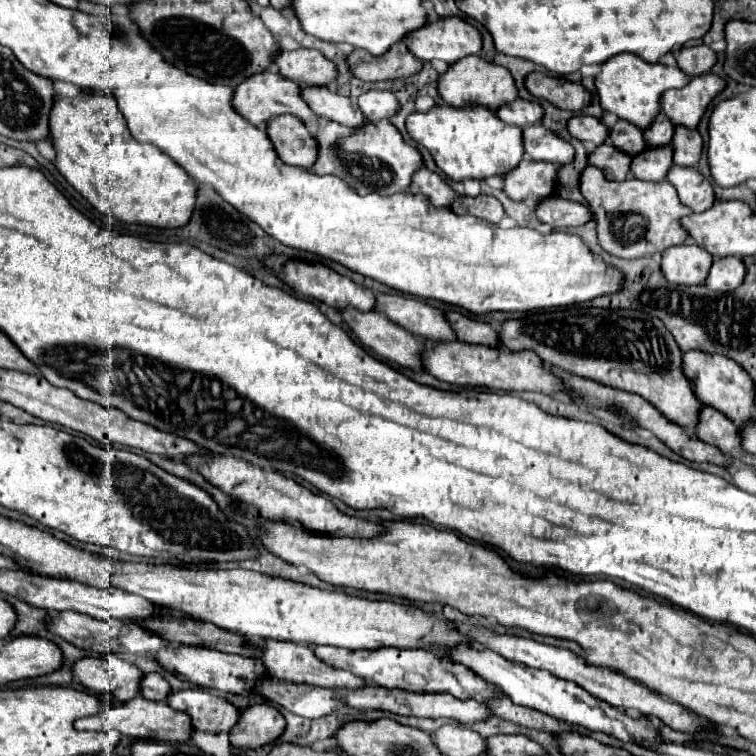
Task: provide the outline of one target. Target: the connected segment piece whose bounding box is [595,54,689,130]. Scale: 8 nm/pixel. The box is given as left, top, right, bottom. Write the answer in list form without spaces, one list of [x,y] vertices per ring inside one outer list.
[[[617,54],[601,64],[601,72],[595,76],[595,90],[599,96],[599,104],[605,112],[613,112],[619,118],[635,124],[637,128],[647,128],[653,122],[653,116],[659,112],[659,96],[669,88],[681,88],[689,82],[689,78],[679,70],[663,64],[649,64],[639,56]]]

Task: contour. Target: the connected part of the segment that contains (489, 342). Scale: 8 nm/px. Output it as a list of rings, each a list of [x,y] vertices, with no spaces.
[[[445,312],[445,318],[449,320],[453,332],[457,334],[457,340],[469,342],[469,344],[485,344],[485,346],[499,346],[497,330],[491,328],[487,322],[473,320],[463,316],[461,312]]]

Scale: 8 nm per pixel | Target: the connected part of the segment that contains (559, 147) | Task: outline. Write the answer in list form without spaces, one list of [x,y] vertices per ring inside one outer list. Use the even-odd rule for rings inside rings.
[[[541,124],[527,126],[523,130],[523,146],[525,154],[537,162],[551,162],[551,164],[569,164],[573,162],[575,150],[569,142],[561,140],[551,130],[543,128]]]

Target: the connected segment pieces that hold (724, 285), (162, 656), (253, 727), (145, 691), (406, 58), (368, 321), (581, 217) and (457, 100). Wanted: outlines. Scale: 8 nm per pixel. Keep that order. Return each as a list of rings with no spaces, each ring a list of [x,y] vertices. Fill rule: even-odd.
[[[725,256],[717,258],[705,278],[705,286],[709,290],[733,290],[741,284],[745,276],[745,264],[737,256]]]
[[[167,646],[167,648],[161,648],[153,660],[161,668],[169,670],[171,674],[181,676],[183,680],[187,680],[195,686],[211,688],[211,690],[219,690],[219,692],[227,692],[227,694],[251,694],[255,680],[265,676],[265,668],[263,668],[261,660],[239,656],[239,654],[225,654],[219,650],[211,650],[211,648]]]
[[[251,704],[239,710],[239,720],[229,732],[229,742],[235,748],[261,748],[281,736],[285,718],[281,712],[267,704]]]
[[[145,674],[139,682],[139,692],[147,700],[165,700],[169,694],[169,684],[161,674]]]
[[[403,42],[393,44],[389,52],[381,56],[371,56],[365,50],[353,50],[347,58],[347,66],[351,74],[359,80],[395,80],[395,78],[407,78],[421,70],[421,60],[417,60],[413,54],[409,54],[407,46]]]
[[[341,308],[341,318],[343,322],[353,330],[353,334],[361,340],[361,344],[369,346],[371,350],[375,350],[381,358],[389,360],[389,362],[397,362],[401,366],[413,368],[413,370],[421,370],[421,340],[417,336],[413,336],[411,332],[405,332],[403,328],[399,328],[397,324],[393,324],[389,318],[377,314],[377,312],[359,312],[355,308]]]
[[[547,196],[537,204],[535,210],[537,218],[551,228],[565,228],[565,226],[581,226],[591,218],[591,210],[579,202],[571,202],[559,196]]]
[[[465,56],[465,58],[449,64],[447,72],[439,74],[439,78],[437,78],[437,92],[445,104],[453,104],[453,106],[481,104],[491,110],[517,98],[517,88],[515,88],[511,72],[503,66],[489,64],[487,60],[483,60],[479,56]]]

